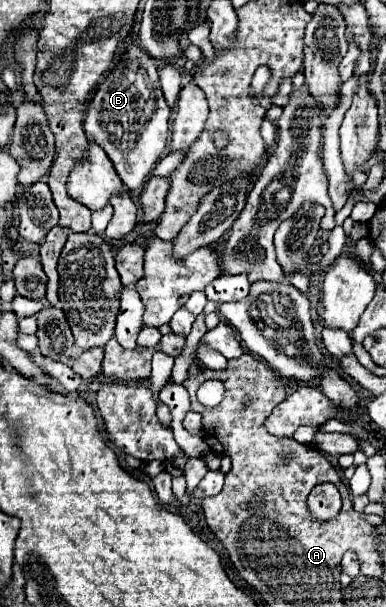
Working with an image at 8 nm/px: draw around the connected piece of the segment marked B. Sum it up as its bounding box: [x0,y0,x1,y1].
[84,43,170,191]

